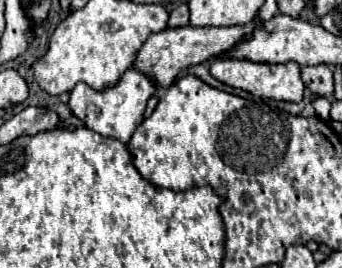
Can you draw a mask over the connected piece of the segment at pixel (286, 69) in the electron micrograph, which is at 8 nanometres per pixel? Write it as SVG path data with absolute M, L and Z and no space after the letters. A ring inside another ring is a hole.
M220 56L210 62L210 74L232 86L250 92L258 98L270 98L270 100L286 100L286 102L300 102L304 96L304 82L300 78L300 64L286 62L286 64L262 64L252 60L238 60L232 56Z

